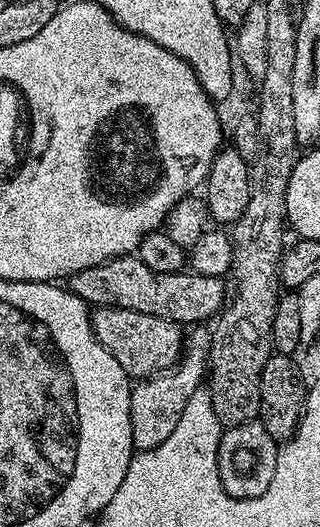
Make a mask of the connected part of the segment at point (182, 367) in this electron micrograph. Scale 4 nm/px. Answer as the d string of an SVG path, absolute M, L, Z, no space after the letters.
M197 326L188 333L183 344L181 359L168 374L158 374L148 380L138 380L131 387L131 434L134 449L146 452L159 442L164 442L175 430L179 418L183 418L183 410L187 410L187 402L191 402L195 390L202 387L209 367L209 341L211 332L208 327Z

